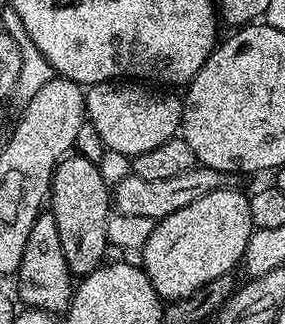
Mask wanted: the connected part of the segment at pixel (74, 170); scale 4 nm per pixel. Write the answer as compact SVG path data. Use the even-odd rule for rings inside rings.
M71 153L57 163L52 175L49 213L57 221L61 249L65 249L65 261L75 277L93 273L108 258L107 226L113 214L113 199L109 194L109 183L107 187L99 170L100 164Z

